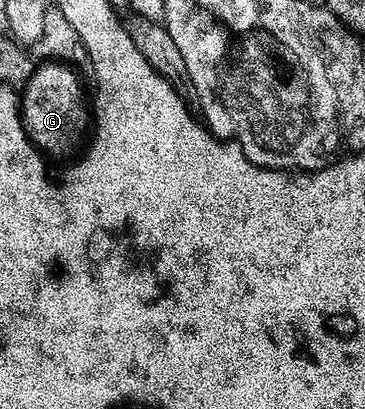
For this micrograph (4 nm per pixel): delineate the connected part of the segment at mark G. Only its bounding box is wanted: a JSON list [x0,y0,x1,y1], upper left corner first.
[20,60,86,155]

